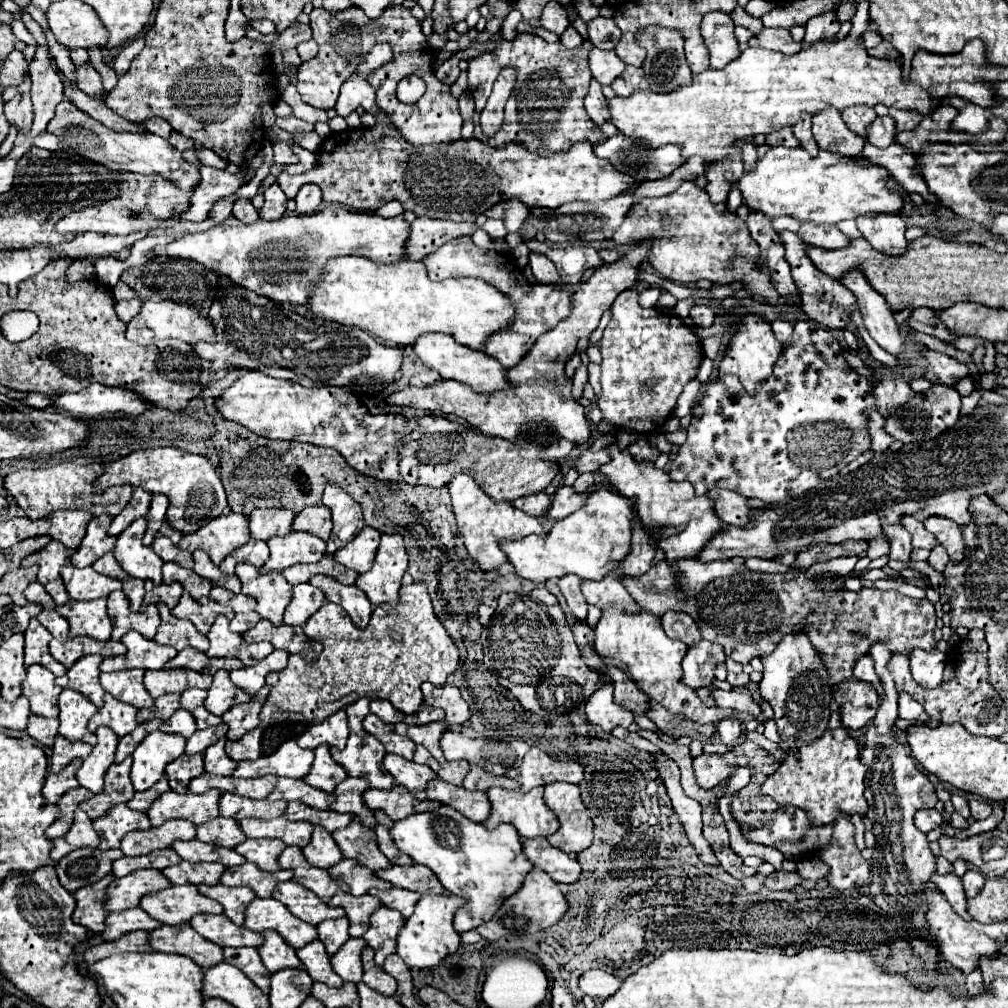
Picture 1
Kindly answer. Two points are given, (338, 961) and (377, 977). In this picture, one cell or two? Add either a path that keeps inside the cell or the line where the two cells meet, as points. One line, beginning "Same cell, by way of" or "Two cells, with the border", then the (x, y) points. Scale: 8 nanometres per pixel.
Two cells, with the border (362, 981), (363, 965), (361, 954), (363, 948), (365, 948), (366, 945)

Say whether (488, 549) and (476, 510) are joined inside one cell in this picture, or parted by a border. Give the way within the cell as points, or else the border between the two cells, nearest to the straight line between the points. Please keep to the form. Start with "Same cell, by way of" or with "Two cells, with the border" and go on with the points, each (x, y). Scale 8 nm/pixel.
Same cell, by way of (488, 525)

